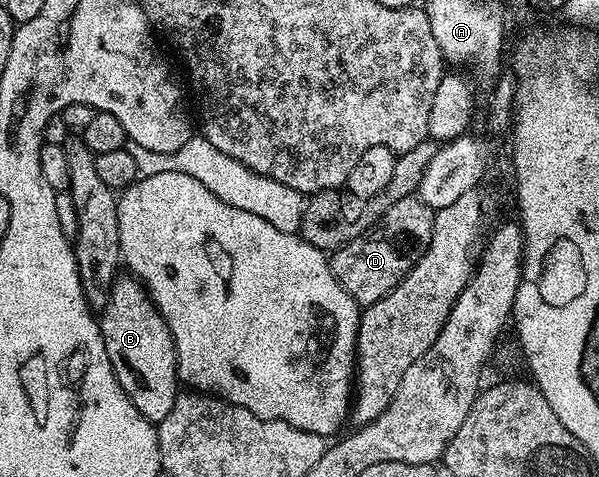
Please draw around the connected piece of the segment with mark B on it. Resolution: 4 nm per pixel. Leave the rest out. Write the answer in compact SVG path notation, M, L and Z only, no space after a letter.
M124 274L112 283L98 323L116 381L126 390L134 406L138 406L138 414L153 422L166 418L178 395L176 347L162 314L137 277Z

